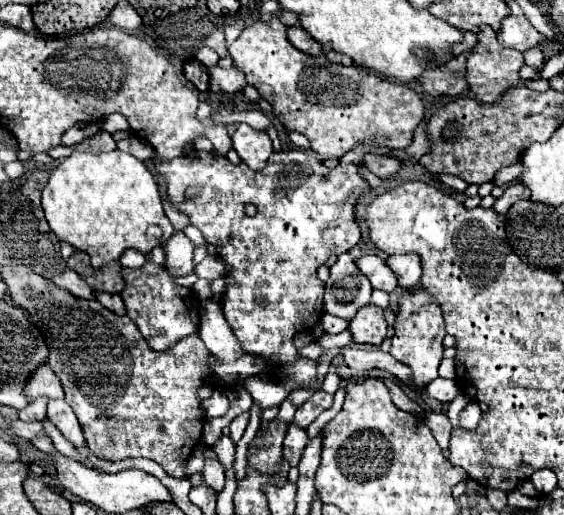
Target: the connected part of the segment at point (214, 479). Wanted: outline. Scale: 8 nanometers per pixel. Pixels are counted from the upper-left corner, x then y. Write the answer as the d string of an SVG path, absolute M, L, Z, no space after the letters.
M210 448L204 450L204 456L206 456L206 466L204 466L204 470L202 470L202 472L204 472L204 482L206 482L212 490L222 492L224 480L226 480L224 468L220 468L220 462L218 462L218 458L212 454Z

